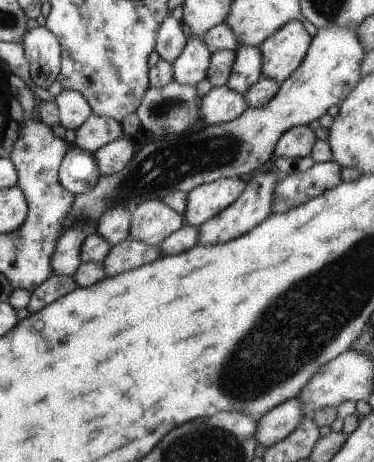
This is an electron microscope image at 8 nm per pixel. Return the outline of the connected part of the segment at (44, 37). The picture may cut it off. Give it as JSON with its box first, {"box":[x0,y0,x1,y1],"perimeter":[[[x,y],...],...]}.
{"box":[22,26,61,89],"perimeter":[[[39,26],[27,31],[22,44],[33,83],[43,89],[50,88],[57,81],[61,69],[58,39],[45,26]]]}

